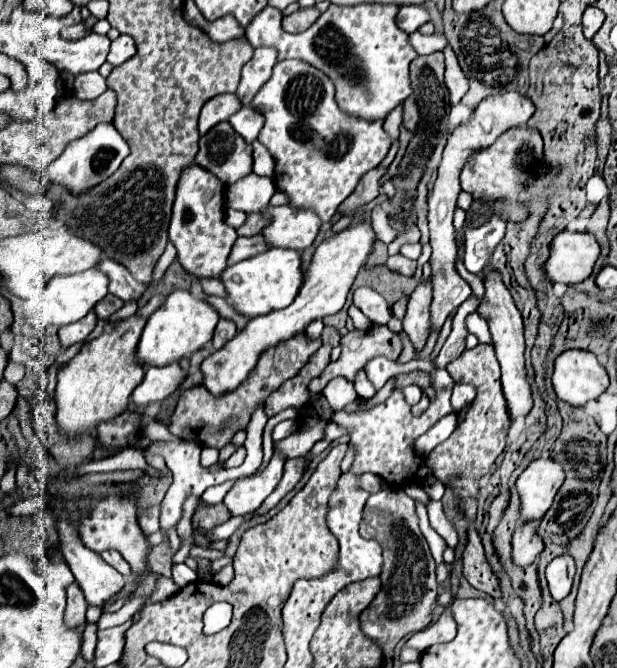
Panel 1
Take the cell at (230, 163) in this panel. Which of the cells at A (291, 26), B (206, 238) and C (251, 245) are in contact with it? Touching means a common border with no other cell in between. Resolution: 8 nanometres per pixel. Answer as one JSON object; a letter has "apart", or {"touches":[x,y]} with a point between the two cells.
{"A":"apart","B":{"touches":[211,173]},"C":"apart"}

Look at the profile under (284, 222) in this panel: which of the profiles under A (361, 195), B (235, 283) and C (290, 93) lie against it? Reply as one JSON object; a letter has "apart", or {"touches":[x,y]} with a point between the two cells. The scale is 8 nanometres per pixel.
{"A":"apart","B":{"touches":[286,247]},"C":{"touches":[307,208]}}

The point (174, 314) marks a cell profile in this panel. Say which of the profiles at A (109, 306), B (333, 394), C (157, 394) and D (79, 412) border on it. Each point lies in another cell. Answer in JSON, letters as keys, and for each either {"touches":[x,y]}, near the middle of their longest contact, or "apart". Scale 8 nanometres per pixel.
{"A":"apart","B":"apart","C":{"touches":[162,365]},"D":{"touches":[136,346]}}

